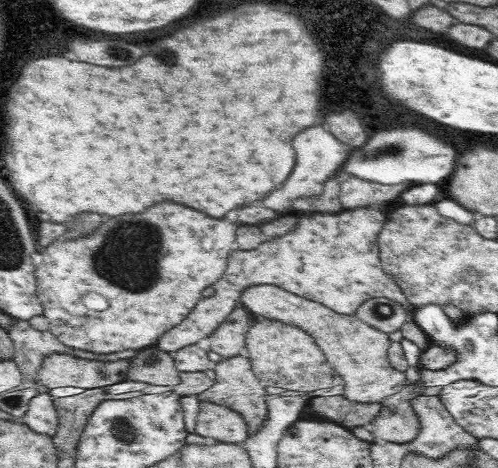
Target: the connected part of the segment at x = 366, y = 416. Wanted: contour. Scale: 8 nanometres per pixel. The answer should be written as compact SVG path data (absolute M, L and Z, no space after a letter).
M344 395L313 396L307 403L319 417L348 429L366 426L372 422L382 406L381 402L357 403L348 400Z

